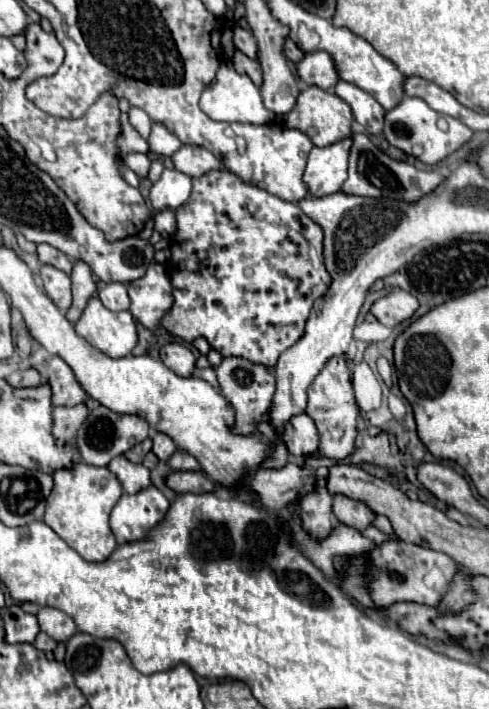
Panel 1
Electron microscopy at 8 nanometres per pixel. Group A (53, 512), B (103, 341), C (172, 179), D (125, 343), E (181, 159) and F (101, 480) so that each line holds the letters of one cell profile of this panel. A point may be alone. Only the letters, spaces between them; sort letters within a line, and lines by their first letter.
A F
B D
C
E

